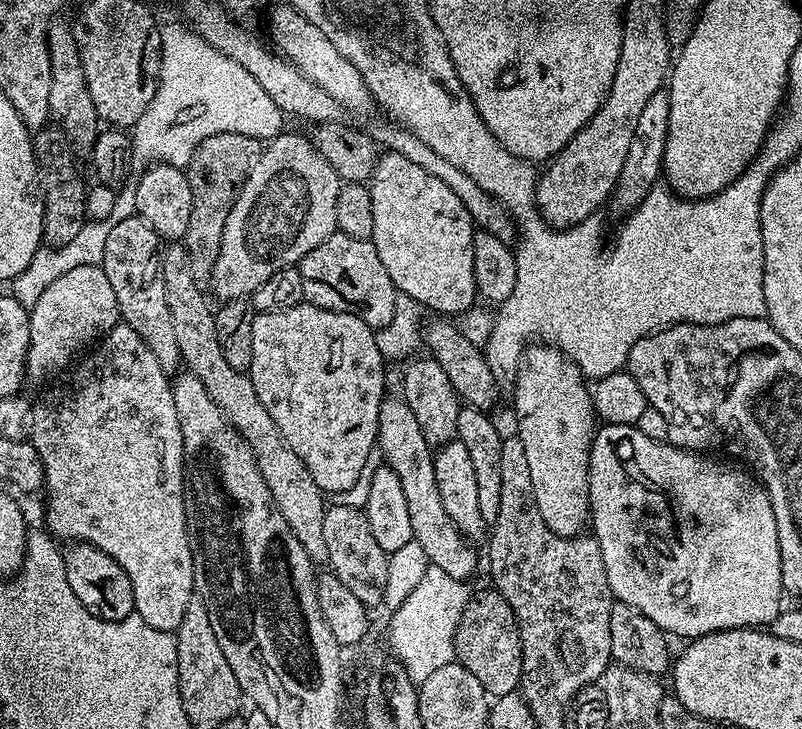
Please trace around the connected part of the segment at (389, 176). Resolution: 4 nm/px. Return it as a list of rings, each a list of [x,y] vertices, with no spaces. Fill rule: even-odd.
[[[387,150],[381,151],[377,155],[372,178],[367,181],[367,185],[370,190],[370,202],[374,205],[374,230],[372,231],[371,242],[378,250],[378,258],[382,258],[382,266],[386,266],[386,274],[390,274],[390,282],[394,282],[397,293],[409,295],[410,298],[416,300],[421,309],[427,310],[429,308],[432,314],[439,314],[444,318],[457,317],[472,308],[478,300],[474,280],[474,246],[472,245],[477,229],[472,223],[466,206],[462,206],[462,201],[458,199],[458,194],[454,194],[454,190],[450,190],[450,186],[446,186],[440,179],[433,178],[431,174],[426,174],[426,170],[422,170],[422,166],[417,166],[414,162],[409,162],[407,158],[402,158],[402,154],[394,154]]]

